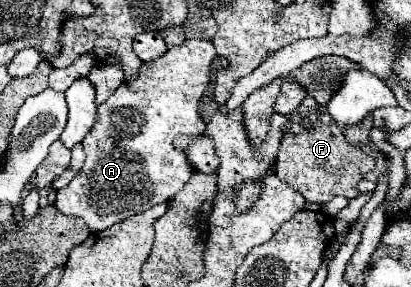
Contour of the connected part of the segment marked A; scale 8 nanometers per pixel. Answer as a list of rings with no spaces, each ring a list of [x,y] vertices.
[[[187,39],[183,45],[169,49],[155,61],[143,63],[135,79],[123,83],[107,101],[99,105],[97,125],[91,129],[87,139],[83,141],[85,149],[85,165],[71,179],[71,183],[57,191],[55,207],[63,215],[73,215],[85,219],[91,233],[99,233],[109,229],[111,225],[131,217],[139,211],[145,211],[161,201],[171,201],[177,191],[193,175],[191,163],[187,163],[187,155],[183,151],[175,151],[173,139],[175,135],[199,135],[205,133],[207,123],[199,115],[199,101],[209,85],[209,65],[217,57],[217,51],[211,41],[205,39]]]

